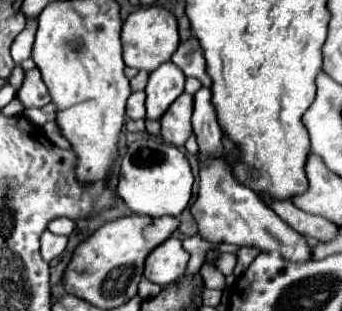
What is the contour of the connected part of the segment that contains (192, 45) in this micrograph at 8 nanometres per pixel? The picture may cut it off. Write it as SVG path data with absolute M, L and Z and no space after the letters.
M189 37L187 41L181 41L177 51L171 59L177 67L183 69L187 77L197 77L205 87L211 87L211 77L207 75L207 65L203 59L203 51L199 47L199 41L195 37Z

